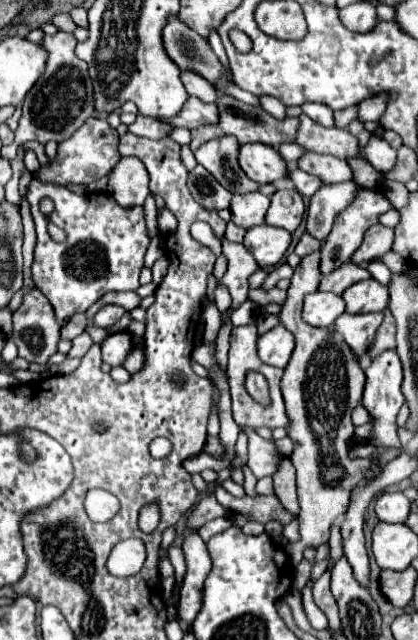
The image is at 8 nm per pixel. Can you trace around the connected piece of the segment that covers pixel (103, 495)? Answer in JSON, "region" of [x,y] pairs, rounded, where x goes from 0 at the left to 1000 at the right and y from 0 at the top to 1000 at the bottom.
{"region":[[[213,766],[203,778],[203,797],[222,816],[256,816],[285,797],[285,781],[256,766]]]}

